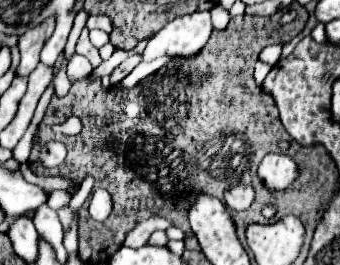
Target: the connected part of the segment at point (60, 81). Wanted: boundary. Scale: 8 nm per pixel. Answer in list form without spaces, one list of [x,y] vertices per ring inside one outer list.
[[[66,62],[62,66],[62,70],[60,70],[60,74],[54,78],[54,86],[56,86],[56,96],[58,98],[64,98],[68,94],[68,90],[70,90],[70,80],[68,80],[64,68],[66,68]]]

